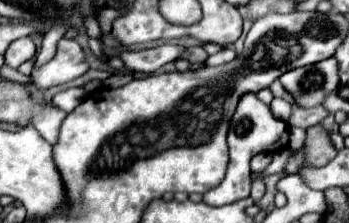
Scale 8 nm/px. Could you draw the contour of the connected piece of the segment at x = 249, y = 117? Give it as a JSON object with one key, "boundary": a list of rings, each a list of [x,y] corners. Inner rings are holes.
{"boundary":[[[245,94],[239,100],[239,106],[235,110],[235,116],[231,120],[231,128],[229,128],[229,168],[227,168],[227,174],[219,186],[215,186],[203,194],[203,202],[211,204],[211,206],[223,206],[223,204],[231,204],[235,200],[247,198],[249,188],[251,188],[249,160],[257,152],[283,150],[287,146],[287,140],[289,140],[287,124],[283,120],[275,118],[271,108],[265,102],[261,102],[255,94]],[[279,142],[281,142],[281,146],[277,146]]]}

